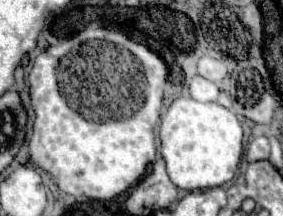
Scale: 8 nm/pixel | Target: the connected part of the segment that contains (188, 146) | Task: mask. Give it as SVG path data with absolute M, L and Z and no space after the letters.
M175 99L161 121L159 137L169 179L183 191L219 187L229 183L237 173L243 151L243 129L235 113L219 103Z

